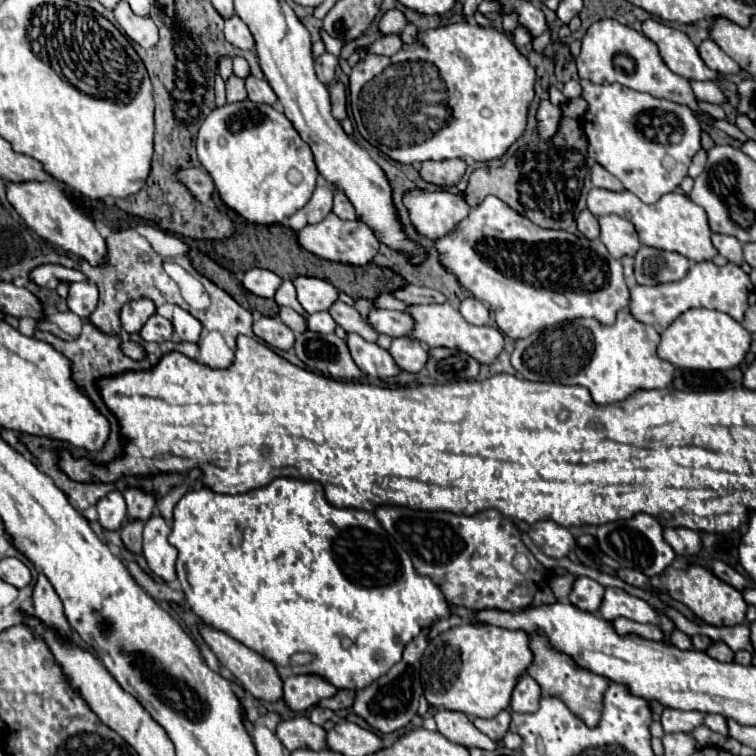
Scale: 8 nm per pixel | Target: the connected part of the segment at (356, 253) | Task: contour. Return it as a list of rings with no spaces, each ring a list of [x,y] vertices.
[[[329,213],[323,221],[313,223],[313,225],[305,225],[299,233],[299,243],[311,251],[317,257],[329,259],[329,261],[341,261],[341,263],[349,263],[349,265],[367,265],[379,251],[379,241],[375,237],[375,233],[367,227],[367,223],[363,223],[361,219],[355,221],[343,221],[339,219],[335,213]]]

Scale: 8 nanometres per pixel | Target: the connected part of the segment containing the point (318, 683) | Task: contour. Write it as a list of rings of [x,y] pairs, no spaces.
[[[293,675],[293,677],[287,677],[283,681],[283,699],[291,711],[305,711],[305,709],[317,705],[319,699],[333,697],[335,693],[337,693],[337,689],[317,675]]]

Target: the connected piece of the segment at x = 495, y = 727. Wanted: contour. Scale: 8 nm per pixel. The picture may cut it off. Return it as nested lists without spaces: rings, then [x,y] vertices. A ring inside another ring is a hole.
[[[501,711],[499,715],[495,715],[493,719],[481,719],[481,717],[475,717],[473,719],[473,725],[481,731],[481,733],[485,733],[487,737],[491,737],[493,741],[499,741],[503,735],[505,735],[505,731],[509,729],[507,725],[511,723],[511,715],[507,713],[507,711]]]

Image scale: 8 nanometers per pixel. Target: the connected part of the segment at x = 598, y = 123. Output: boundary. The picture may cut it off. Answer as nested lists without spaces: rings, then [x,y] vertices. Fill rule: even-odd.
[[[581,79],[583,99],[587,101],[587,111],[581,117],[583,131],[589,141],[589,157],[603,165],[611,175],[615,175],[627,191],[635,193],[643,203],[657,203],[661,195],[671,193],[679,187],[681,179],[687,175],[691,157],[701,149],[701,127],[693,111],[681,103],[667,99],[657,99],[649,93],[639,93],[619,83],[595,85],[587,79]],[[643,109],[667,109],[675,113],[681,125],[681,139],[677,143],[657,143],[649,141],[635,129],[637,117]]]

